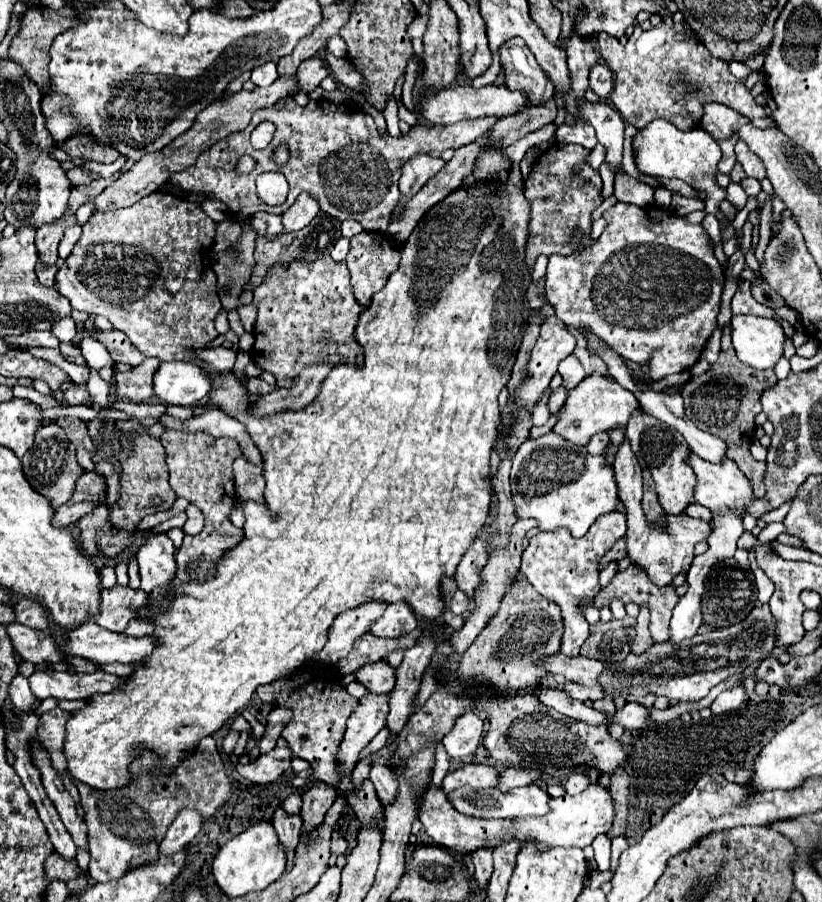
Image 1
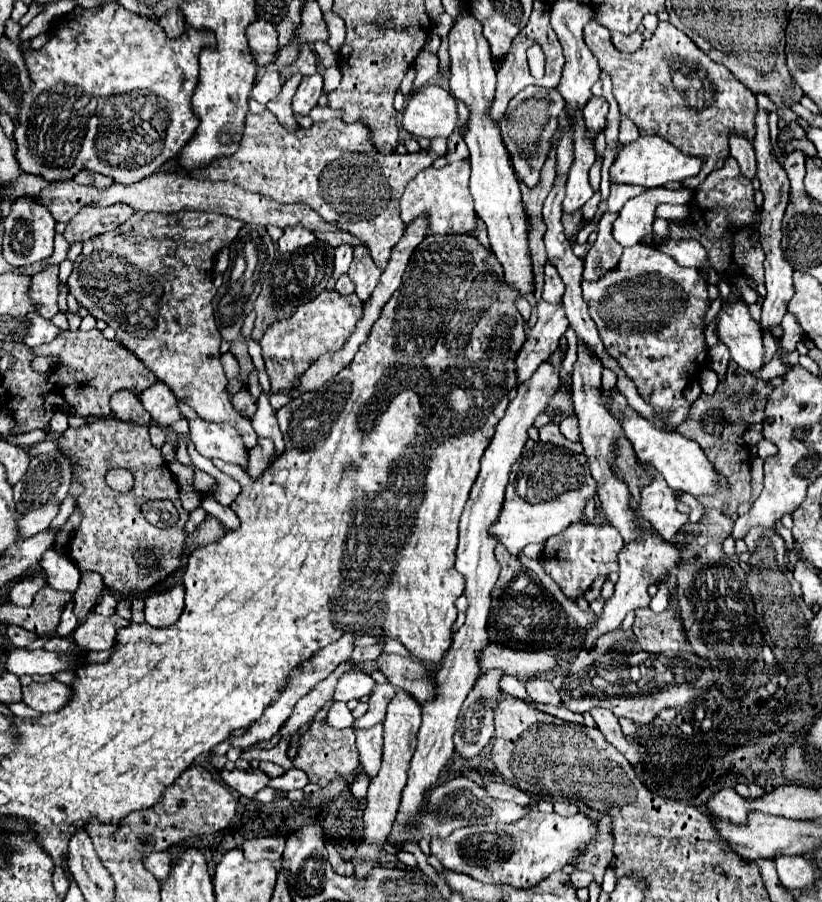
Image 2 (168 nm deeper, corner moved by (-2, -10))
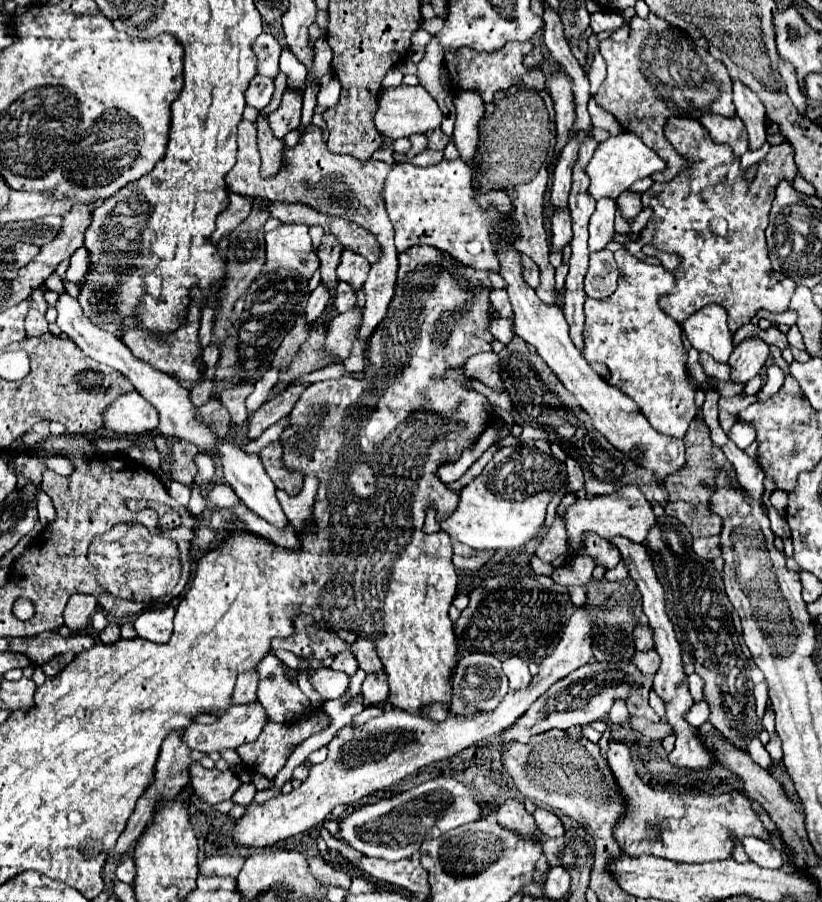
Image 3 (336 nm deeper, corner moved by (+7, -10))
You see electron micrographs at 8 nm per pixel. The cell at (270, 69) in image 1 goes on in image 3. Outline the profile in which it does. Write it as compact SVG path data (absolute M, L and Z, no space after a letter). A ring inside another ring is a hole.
M255 76L251 86L249 86L249 90L245 92L245 100L247 100L249 106L253 106L257 110L263 110L271 102L273 92L275 92L275 86L273 86L271 78Z

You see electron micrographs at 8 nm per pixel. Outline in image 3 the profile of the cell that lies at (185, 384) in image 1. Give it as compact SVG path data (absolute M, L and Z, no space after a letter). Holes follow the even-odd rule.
M137 392L123 394L103 410L103 428L111 436L137 438L157 428L157 410Z

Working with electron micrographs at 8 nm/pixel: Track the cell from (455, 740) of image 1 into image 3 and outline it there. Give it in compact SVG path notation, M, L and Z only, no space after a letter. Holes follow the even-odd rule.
M467 654L457 662L453 676L453 706L451 714L473 714L477 710L493 710L507 694L509 684L501 670L501 662L491 654Z

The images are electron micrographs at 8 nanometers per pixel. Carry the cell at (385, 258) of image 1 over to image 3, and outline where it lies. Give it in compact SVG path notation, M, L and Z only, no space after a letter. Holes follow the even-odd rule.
M343 250L341 262L337 266L337 276L339 276L339 280L343 280L343 282L351 284L355 290L359 290L359 288L363 288L369 268L371 268L371 264L363 256L359 256L353 250Z

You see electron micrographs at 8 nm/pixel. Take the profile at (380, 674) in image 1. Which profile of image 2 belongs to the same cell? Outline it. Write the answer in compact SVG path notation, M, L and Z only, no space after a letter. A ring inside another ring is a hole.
M362 672L344 674L338 680L338 686L336 686L336 692L334 692L334 700L348 702L348 700L358 700L358 698L370 696L374 692L374 686L376 686L376 680L370 678L368 674L362 674Z

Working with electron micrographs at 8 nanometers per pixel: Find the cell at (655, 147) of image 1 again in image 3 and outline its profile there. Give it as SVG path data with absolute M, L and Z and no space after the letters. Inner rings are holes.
M623 132L619 136L609 136L605 142L601 142L595 148L595 154L585 168L585 172L589 176L587 194L593 196L595 200L601 200L601 198L615 200L633 182L637 182L645 176L651 176L653 172L659 172L663 168L665 168L665 162L661 158L657 158L657 154L651 148L647 148L635 134Z

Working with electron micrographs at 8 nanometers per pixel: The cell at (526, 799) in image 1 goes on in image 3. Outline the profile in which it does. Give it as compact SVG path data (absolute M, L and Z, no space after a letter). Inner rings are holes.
M439 776L411 790L383 798L375 804L365 804L339 820L337 840L347 842L353 850L365 856L377 856L385 860L403 860L415 854L423 842L441 836L447 830L475 822L481 818L481 808L473 800L471 788L463 786L455 778Z

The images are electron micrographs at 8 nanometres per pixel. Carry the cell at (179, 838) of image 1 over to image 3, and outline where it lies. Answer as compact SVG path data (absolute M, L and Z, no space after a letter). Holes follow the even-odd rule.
M131 858L123 860L123 862L117 866L117 870L115 870L115 876L117 876L121 882L125 882L125 884L133 884L133 874L135 874L135 866L133 866L133 860L131 860Z

